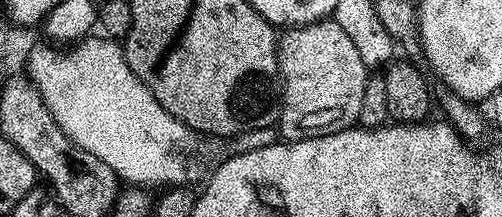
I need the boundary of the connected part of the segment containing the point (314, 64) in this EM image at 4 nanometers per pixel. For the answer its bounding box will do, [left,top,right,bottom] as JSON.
[278,20,370,142]

